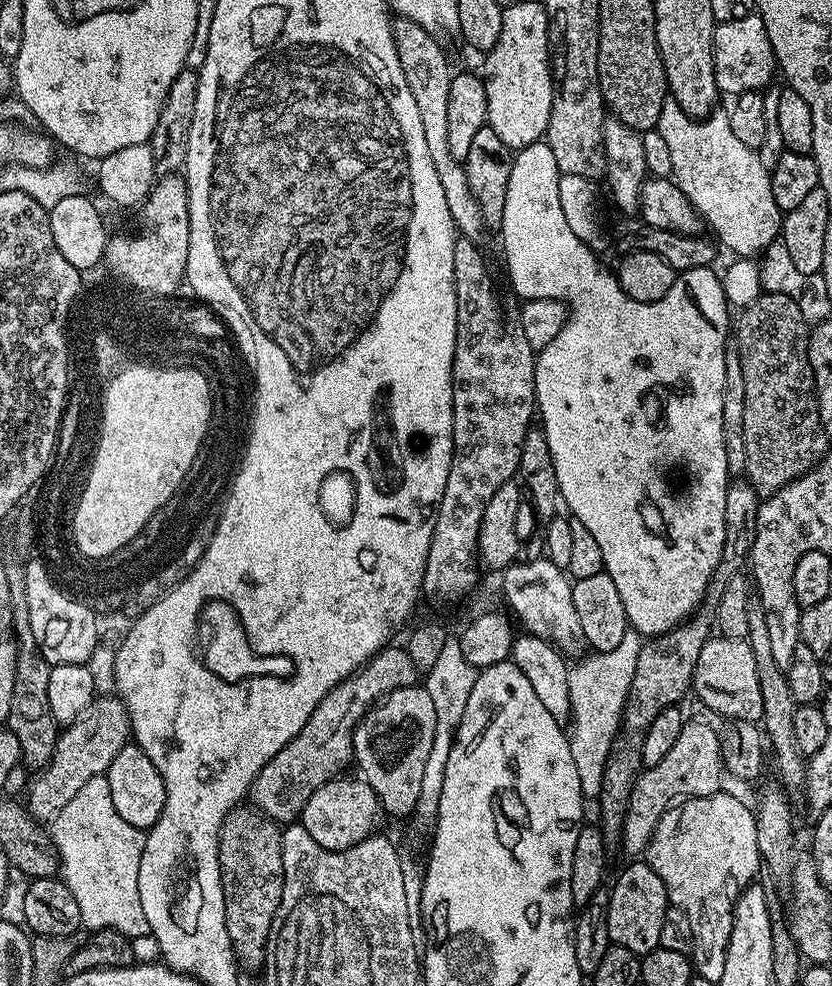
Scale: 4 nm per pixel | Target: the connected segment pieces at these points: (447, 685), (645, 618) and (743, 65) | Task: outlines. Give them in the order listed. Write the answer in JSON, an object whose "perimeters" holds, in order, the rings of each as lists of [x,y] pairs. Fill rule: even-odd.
{"perimeters":[[[[450,638],[446,647],[440,651],[440,657],[434,662],[434,666],[426,673],[426,682],[422,687],[430,694],[434,701],[434,743],[430,746],[430,755],[422,773],[422,790],[418,794],[414,820],[417,820],[417,828],[428,834],[436,827],[438,818],[438,801],[442,798],[442,778],[446,778],[446,761],[450,759],[450,750],[454,746],[454,738],[458,726],[462,722],[462,714],[466,711],[466,702],[470,699],[470,690],[474,690],[474,682],[478,669],[466,660],[462,652],[459,639]]],[[[547,142],[531,144],[525,148],[519,149],[513,155],[512,169],[510,170],[510,186],[506,190],[506,206],[502,214],[502,222],[500,223],[498,232],[499,235],[504,235],[504,260],[508,263],[508,280],[512,283],[514,291],[520,295],[521,301],[526,300],[563,300],[568,307],[568,321],[562,326],[562,330],[558,330],[558,338],[554,338],[554,342],[550,342],[550,346],[546,346],[538,356],[536,361],[536,406],[538,409],[538,420],[546,434],[546,442],[550,442],[550,458],[554,458],[554,474],[558,474],[558,486],[560,487],[560,500],[569,508],[567,511],[571,513],[575,520],[582,522],[582,526],[586,526],[586,530],[590,530],[590,534],[594,534],[594,538],[598,541],[598,547],[602,550],[602,562],[604,563],[604,571],[610,574],[610,578],[614,578],[614,587],[618,590],[618,594],[622,598],[622,606],[626,606],[626,618],[628,619],[631,631],[639,632],[641,637],[651,638],[660,636],[664,632],[669,632],[676,625],[684,623],[699,609],[704,594],[708,590],[708,583],[712,581],[714,570],[718,566],[718,562],[722,558],[722,550],[726,542],[726,490],[730,483],[728,475],[728,467],[726,466],[726,438],[722,434],[722,386],[726,386],[726,354],[724,353],[730,346],[730,316],[728,320],[728,312],[730,313],[730,305],[726,294],[724,293],[724,281],[719,275],[712,273],[711,267],[695,268],[694,270],[686,270],[679,273],[674,282],[676,292],[671,290],[666,294],[666,298],[662,298],[653,304],[639,304],[634,302],[620,289],[619,283],[614,279],[611,271],[604,272],[604,268],[600,265],[601,257],[592,249],[585,246],[579,238],[571,232],[570,226],[566,222],[566,218],[562,214],[562,202],[558,199],[558,182],[560,181],[560,171],[558,170],[558,162],[554,162],[554,150],[550,150]],[[584,272],[592,272],[592,276],[596,281],[593,282],[592,288],[587,288],[584,285]]],[[[758,14],[717,24],[714,30],[714,78],[725,97],[735,98],[743,92],[767,89],[773,83],[772,75],[775,77],[777,72],[776,55]]]]}

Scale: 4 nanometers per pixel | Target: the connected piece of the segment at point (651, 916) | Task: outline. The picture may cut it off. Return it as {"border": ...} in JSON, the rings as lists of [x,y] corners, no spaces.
{"border":[[[632,862],[629,868],[624,868],[620,872],[620,877],[616,880],[616,885],[611,886],[609,896],[609,938],[612,944],[622,946],[630,950],[635,956],[645,956],[650,950],[660,947],[662,938],[662,918],[666,918],[666,910],[669,908],[666,886],[658,874],[646,862]]]}

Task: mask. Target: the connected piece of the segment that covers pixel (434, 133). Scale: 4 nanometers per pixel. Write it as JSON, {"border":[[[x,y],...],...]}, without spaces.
{"border":[[[397,19],[392,25],[392,46],[398,50],[400,72],[406,74],[406,86],[410,94],[414,94],[416,118],[422,122],[422,138],[424,151],[430,154],[432,168],[438,170],[440,192],[446,194],[448,219],[455,224],[456,231],[465,240],[479,241],[479,236],[486,232],[482,218],[482,210],[478,210],[478,202],[474,202],[474,194],[470,194],[470,182],[466,182],[466,174],[461,161],[450,154],[447,137],[447,112],[450,106],[450,82],[454,68],[448,65],[448,56],[444,53],[441,41],[431,36],[418,22]]]}

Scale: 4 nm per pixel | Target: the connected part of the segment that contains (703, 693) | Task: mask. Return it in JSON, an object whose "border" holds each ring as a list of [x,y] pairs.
{"border":[[[713,635],[698,654],[692,675],[691,691],[712,712],[724,716],[725,721],[763,721],[762,690],[758,690],[758,669],[754,667],[754,653],[747,640]]]}

